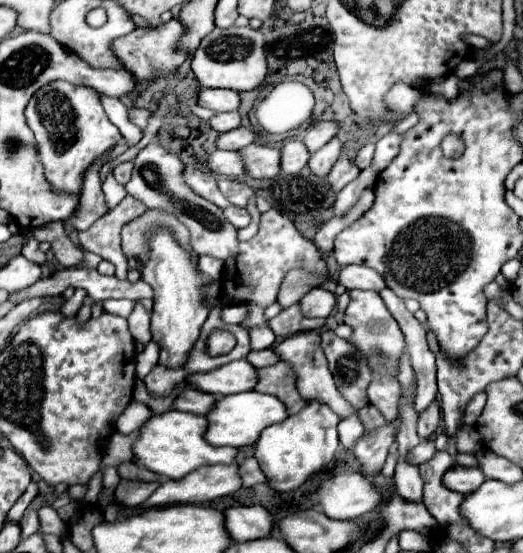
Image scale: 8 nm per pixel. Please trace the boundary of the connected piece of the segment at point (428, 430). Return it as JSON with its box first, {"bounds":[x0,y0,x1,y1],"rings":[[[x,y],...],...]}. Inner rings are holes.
{"bounds":[417,402,441,440],"rings":[[[433,402],[431,408],[427,408],[427,412],[423,412],[417,420],[417,434],[421,440],[429,440],[437,426],[439,426],[439,420],[441,420],[441,412],[439,412],[439,404]]]}

